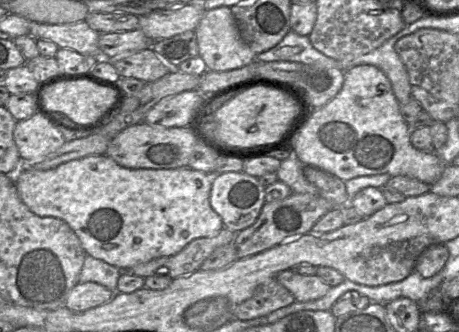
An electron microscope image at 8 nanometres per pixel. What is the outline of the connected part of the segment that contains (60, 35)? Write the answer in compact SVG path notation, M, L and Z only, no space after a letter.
M86 21L69 24L45 24L29 22L29 35L35 39L49 40L59 48L74 50L82 55L100 56L100 33L93 30Z

